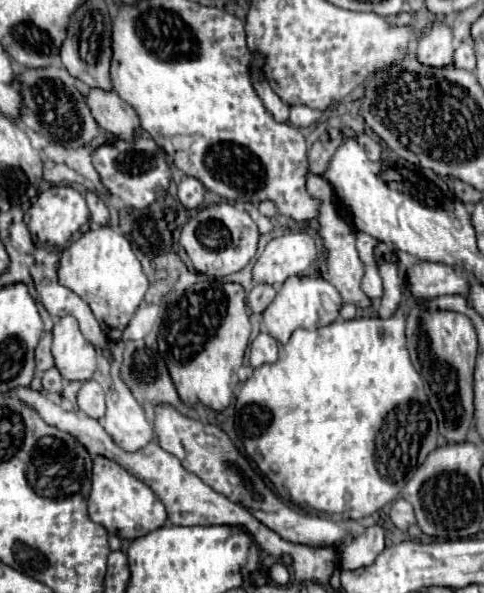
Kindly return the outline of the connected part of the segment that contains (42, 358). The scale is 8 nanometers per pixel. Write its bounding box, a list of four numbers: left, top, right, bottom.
[35,333,53,373]

